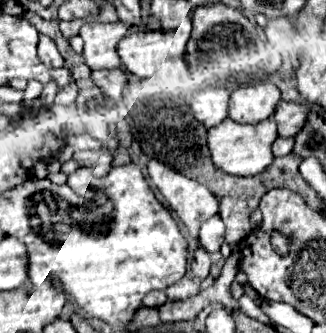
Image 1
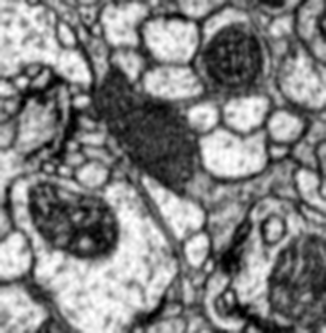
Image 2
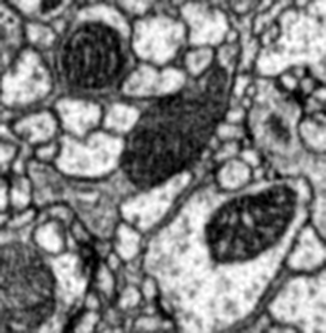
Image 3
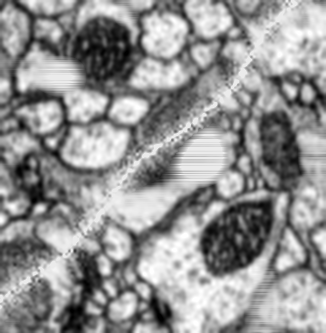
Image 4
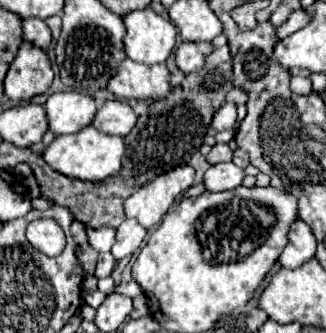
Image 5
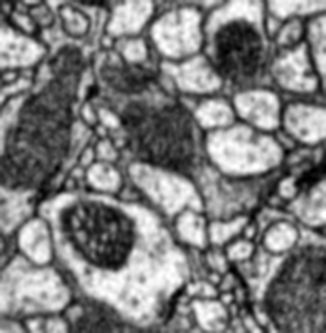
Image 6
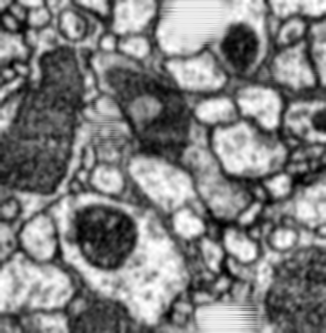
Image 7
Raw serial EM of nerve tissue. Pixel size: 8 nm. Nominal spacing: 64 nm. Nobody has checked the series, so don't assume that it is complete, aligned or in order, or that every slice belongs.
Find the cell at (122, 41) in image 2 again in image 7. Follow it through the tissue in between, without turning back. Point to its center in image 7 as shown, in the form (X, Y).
(132, 14)

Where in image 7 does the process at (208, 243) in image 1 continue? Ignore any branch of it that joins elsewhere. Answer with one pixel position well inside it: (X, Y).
(187, 225)

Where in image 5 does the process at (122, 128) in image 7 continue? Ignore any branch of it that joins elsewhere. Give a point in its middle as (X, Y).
(225, 117)

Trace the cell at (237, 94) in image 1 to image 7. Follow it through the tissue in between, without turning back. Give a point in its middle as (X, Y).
(262, 104)

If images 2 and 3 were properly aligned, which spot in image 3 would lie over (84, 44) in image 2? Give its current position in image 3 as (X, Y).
(246, 47)

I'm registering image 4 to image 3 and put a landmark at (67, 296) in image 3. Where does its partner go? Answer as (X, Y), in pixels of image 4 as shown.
(62, 298)

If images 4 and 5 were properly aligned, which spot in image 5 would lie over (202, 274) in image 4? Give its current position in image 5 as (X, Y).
(201, 265)

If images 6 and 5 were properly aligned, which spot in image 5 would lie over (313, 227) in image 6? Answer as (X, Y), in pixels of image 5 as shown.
(12, 225)

